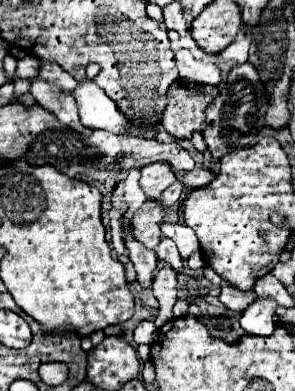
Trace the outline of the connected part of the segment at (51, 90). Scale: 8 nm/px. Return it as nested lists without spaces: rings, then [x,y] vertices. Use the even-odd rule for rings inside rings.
[[[34,77],[32,85],[30,85],[30,93],[34,95],[38,105],[42,105],[44,109],[52,111],[64,125],[72,127],[74,131],[78,131],[82,135],[92,133],[92,129],[86,129],[84,125],[80,125],[76,99],[72,97],[70,91],[64,91],[64,89],[56,87],[56,85],[50,85],[42,77]]]

